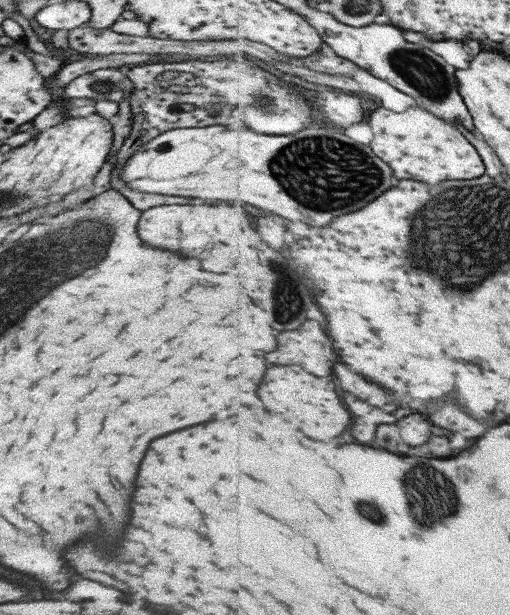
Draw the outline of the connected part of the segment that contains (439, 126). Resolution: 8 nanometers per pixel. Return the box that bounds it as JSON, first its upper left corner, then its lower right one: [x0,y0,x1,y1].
[371,107,487,183]

